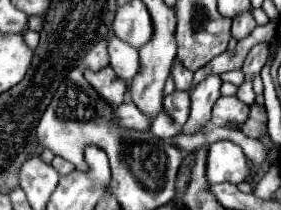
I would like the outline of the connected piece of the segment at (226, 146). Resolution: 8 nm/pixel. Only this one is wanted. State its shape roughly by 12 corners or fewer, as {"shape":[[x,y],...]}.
{"shape":[[233,141],[207,149],[209,183],[249,179],[247,157]]}

